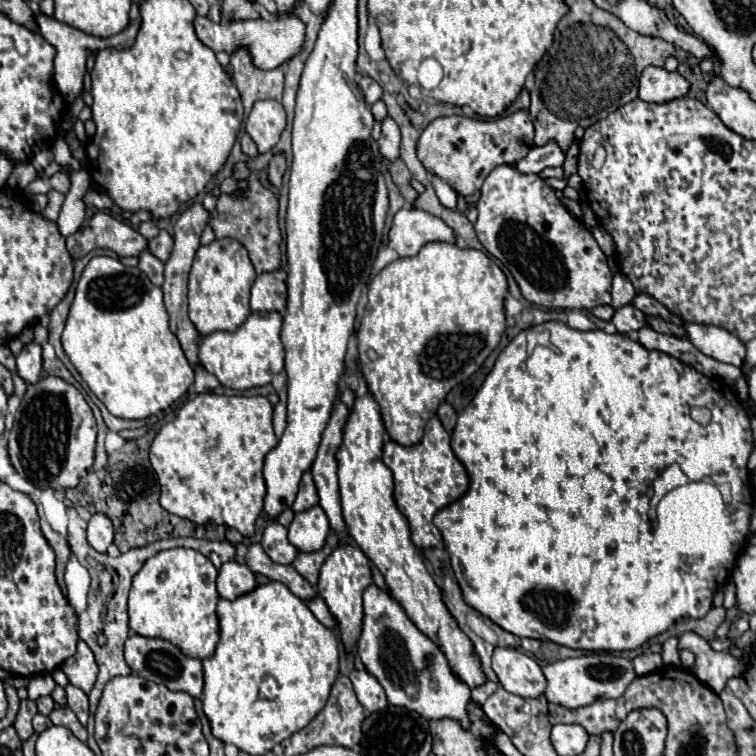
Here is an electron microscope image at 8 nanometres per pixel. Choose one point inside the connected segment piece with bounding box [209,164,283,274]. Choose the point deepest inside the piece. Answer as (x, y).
(251, 219)

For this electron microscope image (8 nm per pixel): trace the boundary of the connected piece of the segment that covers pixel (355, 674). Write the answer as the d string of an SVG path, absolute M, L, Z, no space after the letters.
M353 670L353 672L349 674L349 678L351 678L351 682L353 682L357 700L361 702L361 706L363 706L367 712L377 712L377 710L383 710L383 708L387 706L385 690L381 688L381 684L377 682L377 678L375 678L373 674Z

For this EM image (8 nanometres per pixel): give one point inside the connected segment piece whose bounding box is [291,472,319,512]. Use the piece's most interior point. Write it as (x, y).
(307, 498)

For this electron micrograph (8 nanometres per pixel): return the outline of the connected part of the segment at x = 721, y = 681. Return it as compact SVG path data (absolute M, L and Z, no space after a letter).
M691 632L683 634L679 640L681 640L679 648L687 648L697 656L697 664L693 668L695 676L703 684L713 688L717 694L723 692L723 688L731 678L737 678L745 672L747 662L743 658L737 658L729 652L713 652L703 638L697 638Z

